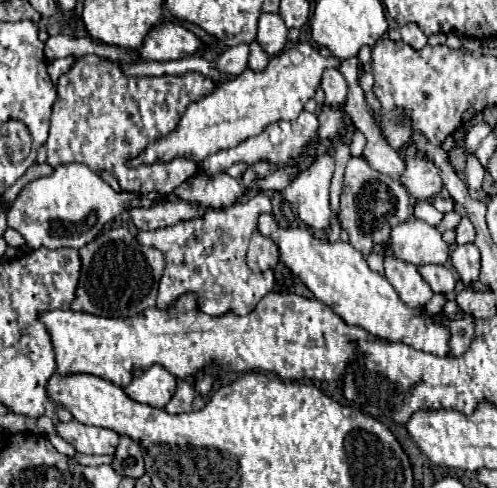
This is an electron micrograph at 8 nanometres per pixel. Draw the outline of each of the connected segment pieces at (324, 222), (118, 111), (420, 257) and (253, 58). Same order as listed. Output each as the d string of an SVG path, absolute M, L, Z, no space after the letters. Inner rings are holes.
M318 157L300 177L296 177L284 191L284 201L290 203L298 217L310 229L330 227L330 181L334 175L334 157Z
M82 55L76 57L74 65L58 77L56 89L58 97L52 109L52 121L50 121L50 137L46 141L48 159L46 163L50 167L58 167L64 163L86 163L92 171L108 171L114 179L118 179L120 187L130 193L146 195L156 193L160 199L170 195L178 185L182 185L186 179L194 177L198 173L198 163L194 159L172 159L172 161L156 161L152 165L140 165L140 167L128 167L128 161L138 157L150 143L164 139L168 133L172 133L180 117L184 115L186 107L214 91L216 83L202 73L186 73L186 75L162 75L162 77L128 77L122 73L120 65L100 59L98 55Z
M408 219L392 227L390 239L382 245L396 259L416 267L428 263L444 265L448 259L448 245L442 241L442 235L436 231L436 227L418 219Z
M252 41L252 43L250 43L250 63L248 63L248 67L250 67L252 71L262 71L268 61L270 61L270 57L260 49L258 41Z

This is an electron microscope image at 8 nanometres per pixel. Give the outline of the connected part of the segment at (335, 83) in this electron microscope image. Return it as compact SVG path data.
M324 69L322 89L326 93L326 105L342 105L346 101L346 81L338 69Z

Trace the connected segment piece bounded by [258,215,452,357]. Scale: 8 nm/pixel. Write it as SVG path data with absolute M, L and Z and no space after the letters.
M260 215L258 231L274 239L280 249L280 259L302 279L318 301L326 303L348 325L362 327L374 337L382 337L392 343L398 341L438 357L452 355L450 329L428 317L420 307L406 307L406 303L398 299L394 287L380 273L372 271L362 253L350 243L328 243L326 239L316 239L310 229L282 225L274 215Z

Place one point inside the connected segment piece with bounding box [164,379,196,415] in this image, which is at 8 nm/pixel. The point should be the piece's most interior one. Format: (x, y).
(181, 402)

